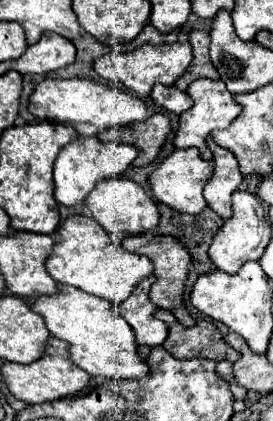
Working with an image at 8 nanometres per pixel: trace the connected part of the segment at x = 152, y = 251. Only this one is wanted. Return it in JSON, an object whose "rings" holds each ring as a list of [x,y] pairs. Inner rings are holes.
{"rings":[[[138,234],[138,236],[126,236],[120,244],[124,250],[128,252],[134,252],[134,254],[142,254],[142,256],[148,256],[154,264],[154,276],[156,276],[156,284],[152,284],[150,288],[150,300],[152,304],[156,304],[158,308],[164,308],[164,310],[170,310],[176,320],[184,326],[194,326],[196,320],[188,314],[188,310],[184,308],[184,302],[182,302],[182,294],[184,294],[184,282],[186,282],[186,276],[188,276],[188,268],[190,268],[190,262],[192,258],[188,256],[188,250],[184,248],[184,244],[180,244],[178,240],[174,240],[172,236],[158,236],[158,234]]]}

